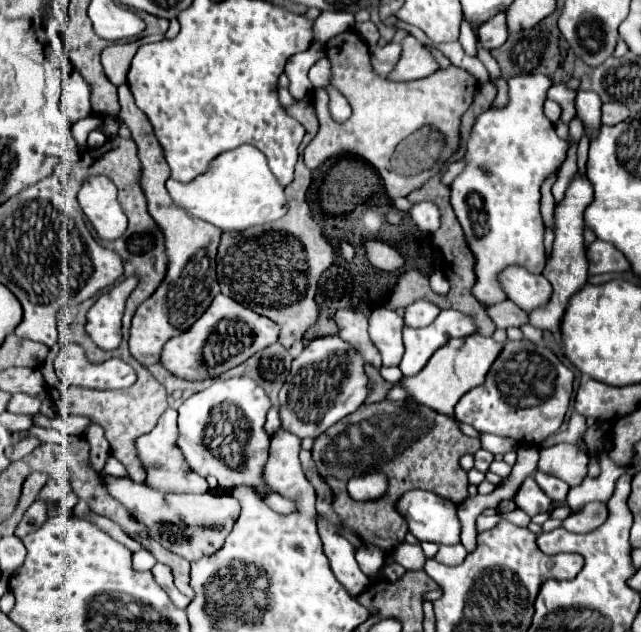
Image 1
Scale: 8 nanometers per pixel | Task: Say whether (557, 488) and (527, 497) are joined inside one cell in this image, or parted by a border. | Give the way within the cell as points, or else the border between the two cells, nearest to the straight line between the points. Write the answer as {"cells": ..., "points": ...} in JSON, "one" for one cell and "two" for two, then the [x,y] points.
{"cells":"two","points":[[533,475],[534,480],[536,480],[536,482],[538,483],[538,486],[540,486],[540,488],[542,488],[542,490],[553,500],[554,504]]}

